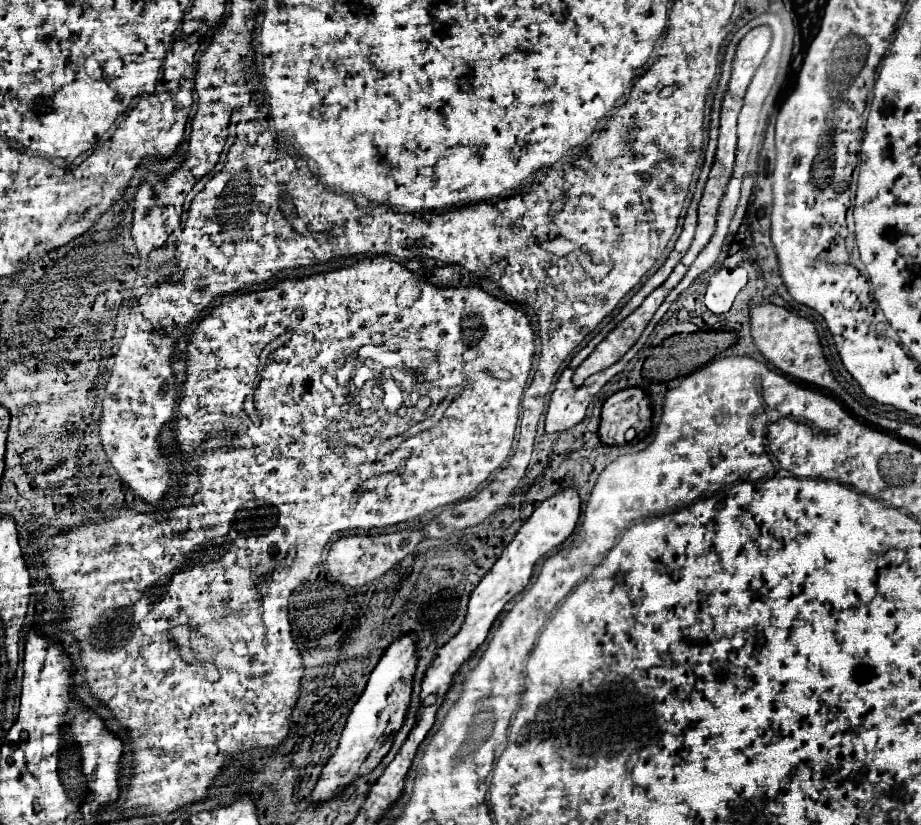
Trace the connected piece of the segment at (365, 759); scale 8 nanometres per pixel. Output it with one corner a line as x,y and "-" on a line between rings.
402,634
398,640
394,640
386,652
382,654
380,662
372,670
366,690
354,704
348,722
344,726
340,744
328,764
324,766
320,780
312,792
312,802
324,802
332,796
336,796
344,786
348,786
356,776
372,772
380,764
380,760
388,754
392,740
396,732
404,724
404,716
408,714
410,706
410,694
412,694
412,676
418,666
418,648
416,648
416,636

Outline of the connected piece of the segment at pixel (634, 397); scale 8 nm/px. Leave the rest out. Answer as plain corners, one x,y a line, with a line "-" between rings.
624,388
612,394
602,406
600,422
600,440
604,444
624,444
626,430
634,428
636,434
650,428
652,422
652,404
650,396
638,388

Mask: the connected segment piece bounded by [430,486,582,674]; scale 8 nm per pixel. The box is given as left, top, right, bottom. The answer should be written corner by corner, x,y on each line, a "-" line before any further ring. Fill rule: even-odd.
564,488
558,494
554,494
552,498
544,500
534,514
522,524
522,528
518,530
518,534
514,536
514,540
504,548
502,556
498,558
498,562
492,566
492,570
482,578
482,582
474,588
474,592
470,594
470,602
468,602
468,616
460,628
460,632
448,642
444,644
444,648
438,650
436,660
430,664
430,668
448,668
448,672
456,672
460,668
460,664
464,660
468,660
474,650
486,640
490,626
494,624
494,620
498,618
498,614
504,610
506,602
510,602
514,596
518,596
530,582
534,564
546,556
550,550
554,550
556,546
560,546
574,530
578,516
580,516
580,494
576,488
-
446,656
456,656
456,662
448,662

